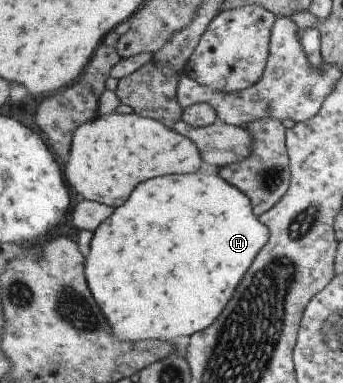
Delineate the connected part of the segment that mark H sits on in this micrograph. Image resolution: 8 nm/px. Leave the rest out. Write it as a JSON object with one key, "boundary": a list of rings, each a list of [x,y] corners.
{"boundary":[[[208,167],[199,170],[195,175],[171,175],[171,177],[157,177],[157,179],[145,181],[143,185],[139,185],[139,189],[135,189],[135,193],[131,193],[131,197],[127,199],[127,205],[121,205],[116,209],[115,215],[93,232],[91,244],[86,251],[86,278],[99,307],[103,313],[107,313],[106,318],[112,333],[123,342],[154,340],[169,342],[183,335],[191,337],[194,333],[206,330],[223,313],[223,309],[235,295],[239,283],[242,283],[246,273],[258,259],[259,253],[270,240],[269,226],[257,217],[251,198],[243,190],[223,179],[214,169]]]}

